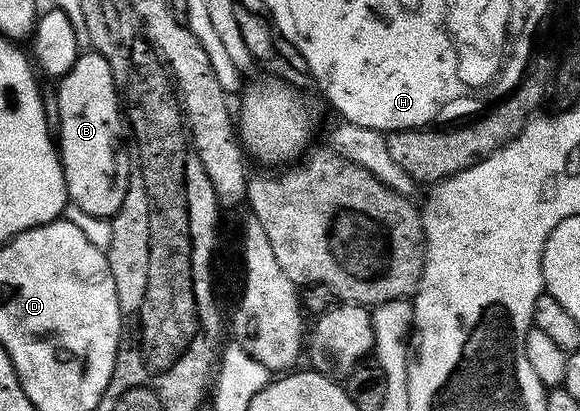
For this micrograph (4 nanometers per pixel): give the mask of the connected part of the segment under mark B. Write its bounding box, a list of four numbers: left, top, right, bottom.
[56,51,130,218]

